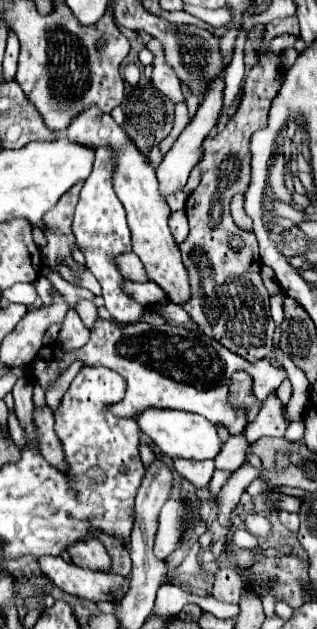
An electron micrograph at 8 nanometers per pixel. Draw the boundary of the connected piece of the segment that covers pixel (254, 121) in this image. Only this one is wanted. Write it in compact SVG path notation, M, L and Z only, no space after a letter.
M275 20L266 24L258 62L244 78L242 100L238 104L238 110L234 112L234 116L230 116L222 132L218 132L210 140L204 140L204 158L200 162L202 182L186 202L190 234L180 244L182 260L188 268L192 286L192 298L182 308L190 314L192 322L198 328L210 332L210 336L214 336L222 346L252 364L270 356L274 348L274 320L270 316L268 292L260 278L262 262L258 254L258 240L254 234L248 234L234 224L228 204L234 194L246 192L248 188L250 138L256 130L266 128L272 98L282 86L284 70L280 70L280 54L270 48L270 42L280 34L298 33L298 20Z

